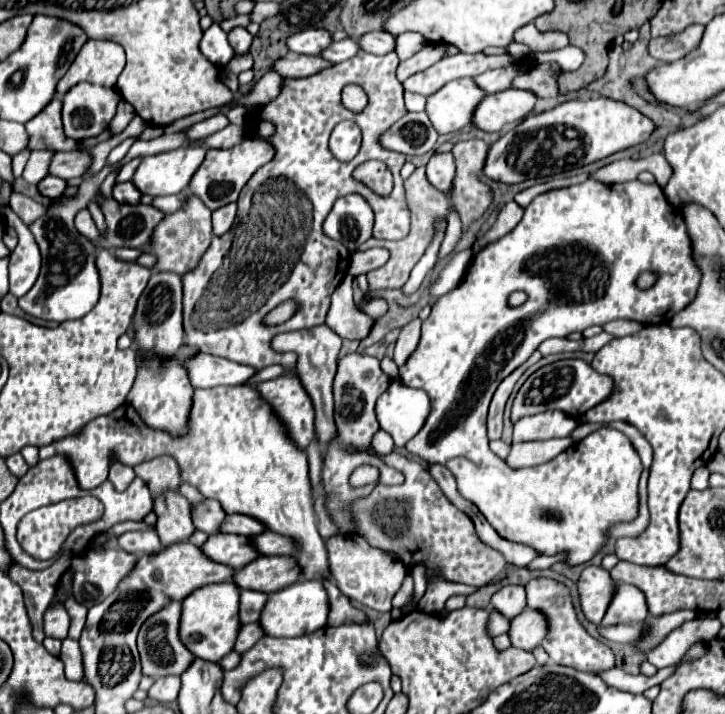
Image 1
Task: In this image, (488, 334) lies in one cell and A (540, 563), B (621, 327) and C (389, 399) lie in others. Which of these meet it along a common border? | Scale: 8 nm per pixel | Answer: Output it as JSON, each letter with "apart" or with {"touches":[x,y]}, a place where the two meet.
{"A":{"touches":[548,555]},"B":{"touches":[625,319]},"C":{"touches":[430,406]}}

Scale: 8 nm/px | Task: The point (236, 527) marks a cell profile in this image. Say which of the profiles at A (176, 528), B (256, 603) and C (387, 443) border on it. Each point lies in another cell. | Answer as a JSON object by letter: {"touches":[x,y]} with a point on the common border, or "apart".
{"A":"apart","B":"apart","C":"apart"}

